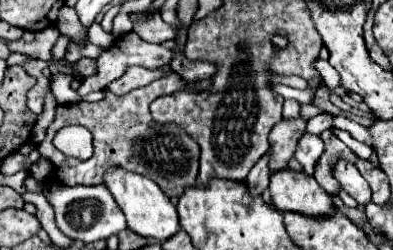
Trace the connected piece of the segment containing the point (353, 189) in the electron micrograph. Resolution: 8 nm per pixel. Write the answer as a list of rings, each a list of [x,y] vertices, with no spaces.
[[[339,161],[333,169],[337,181],[341,183],[343,191],[347,191],[359,205],[367,205],[371,201],[371,187],[367,185],[365,177],[355,169],[355,165],[347,161]]]

